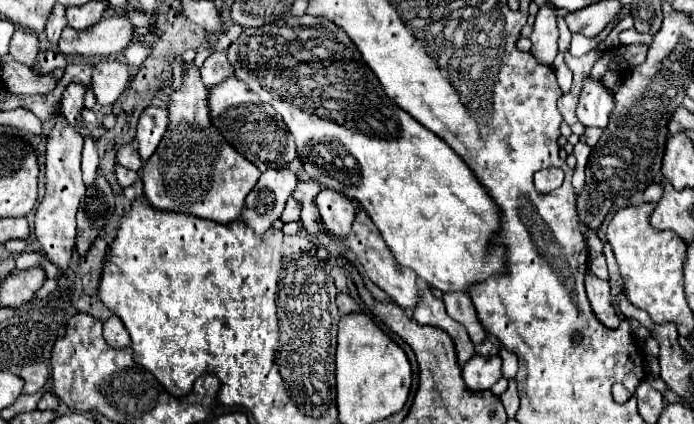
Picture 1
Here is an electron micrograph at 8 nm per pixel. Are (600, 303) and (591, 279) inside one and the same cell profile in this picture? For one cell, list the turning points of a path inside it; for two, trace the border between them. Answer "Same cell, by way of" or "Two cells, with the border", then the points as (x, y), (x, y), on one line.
Same cell, by way of (591, 292)

